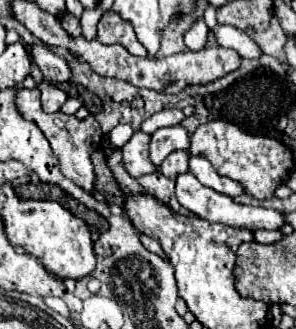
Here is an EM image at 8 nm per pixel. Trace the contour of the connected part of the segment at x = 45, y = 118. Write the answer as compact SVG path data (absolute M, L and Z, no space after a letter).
M20 88L16 92L16 108L18 112L34 122L42 134L48 138L52 150L54 150L54 156L58 158L60 162L60 170L66 178L70 178L72 182L76 182L80 188L92 192L92 184L94 184L94 168L92 168L92 162L90 162L90 154L100 148L102 144L102 130L100 130L100 124L98 120L90 114L86 120L78 120L76 116L68 116L61 111L53 114L46 114L40 106L40 90L38 88L32 88L32 90L26 90L26 88Z

